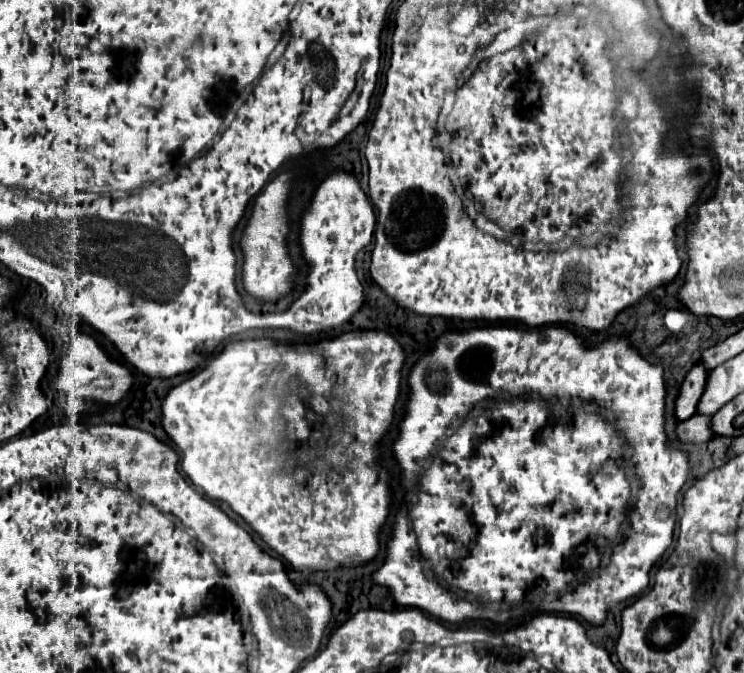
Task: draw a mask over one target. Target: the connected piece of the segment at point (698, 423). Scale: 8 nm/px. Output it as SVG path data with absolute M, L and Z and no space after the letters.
M695 413L687 421L681 421L677 425L677 435L683 443L705 443L713 437L711 431L711 417Z

